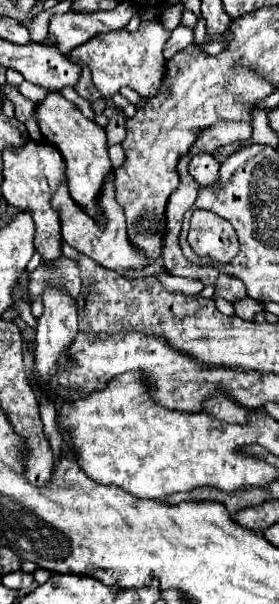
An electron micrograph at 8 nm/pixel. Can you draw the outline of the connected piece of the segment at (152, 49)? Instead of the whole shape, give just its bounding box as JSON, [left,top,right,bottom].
[69,21,171,99]

